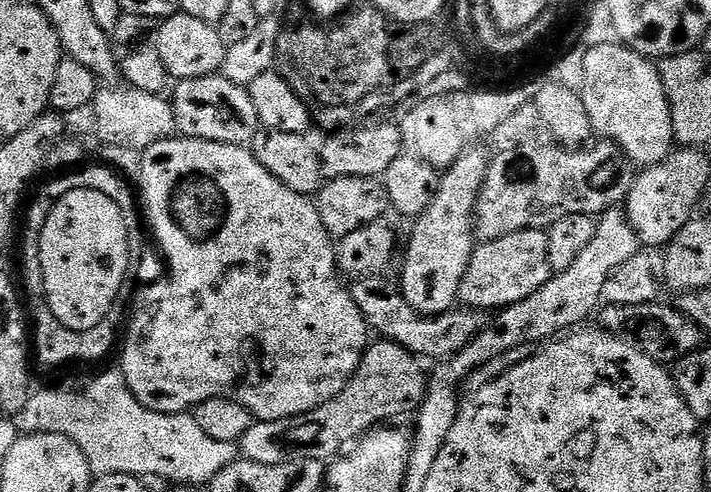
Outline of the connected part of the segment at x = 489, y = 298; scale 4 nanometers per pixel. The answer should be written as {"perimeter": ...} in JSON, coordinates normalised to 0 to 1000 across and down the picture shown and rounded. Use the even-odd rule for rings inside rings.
{"perimeter":[[[755,470],[747,486],[736,476],[722,476],[717,482],[702,480],[698,488],[677,494],[665,516],[662,551],[657,555],[650,577],[651,608],[658,608],[654,612],[672,624],[706,626],[733,612],[758,583],[762,571],[759,543],[764,541],[765,528],[768,537],[767,502],[754,502],[761,484],[761,474]]]}

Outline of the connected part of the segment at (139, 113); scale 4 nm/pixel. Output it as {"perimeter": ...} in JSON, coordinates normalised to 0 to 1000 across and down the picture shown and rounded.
{"perimeter":[[[186,173],[170,177],[142,177],[122,211],[100,220],[91,230],[93,262],[82,272],[82,309],[90,335],[101,337],[124,317],[135,317],[163,337],[187,370],[193,360],[193,343],[200,335],[205,299],[249,270],[249,240],[245,238],[245,220],[239,203],[226,209],[226,197],[221,187],[211,189]]]}

